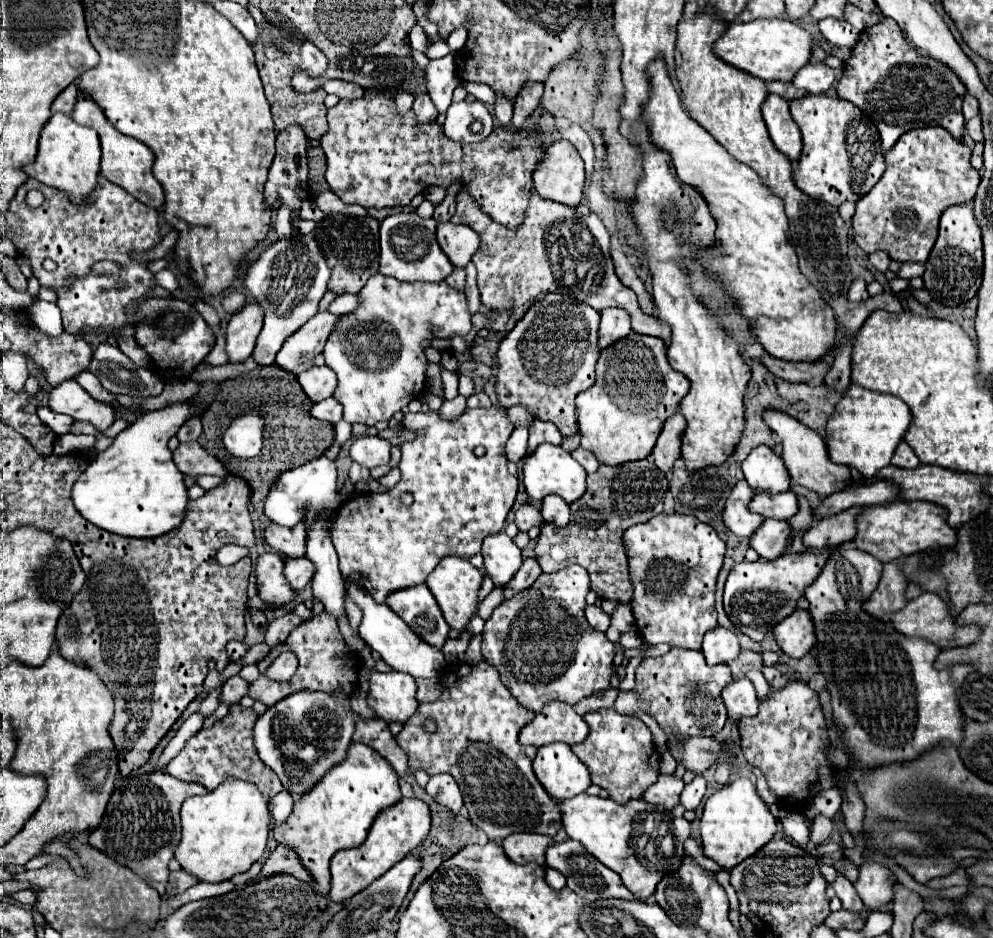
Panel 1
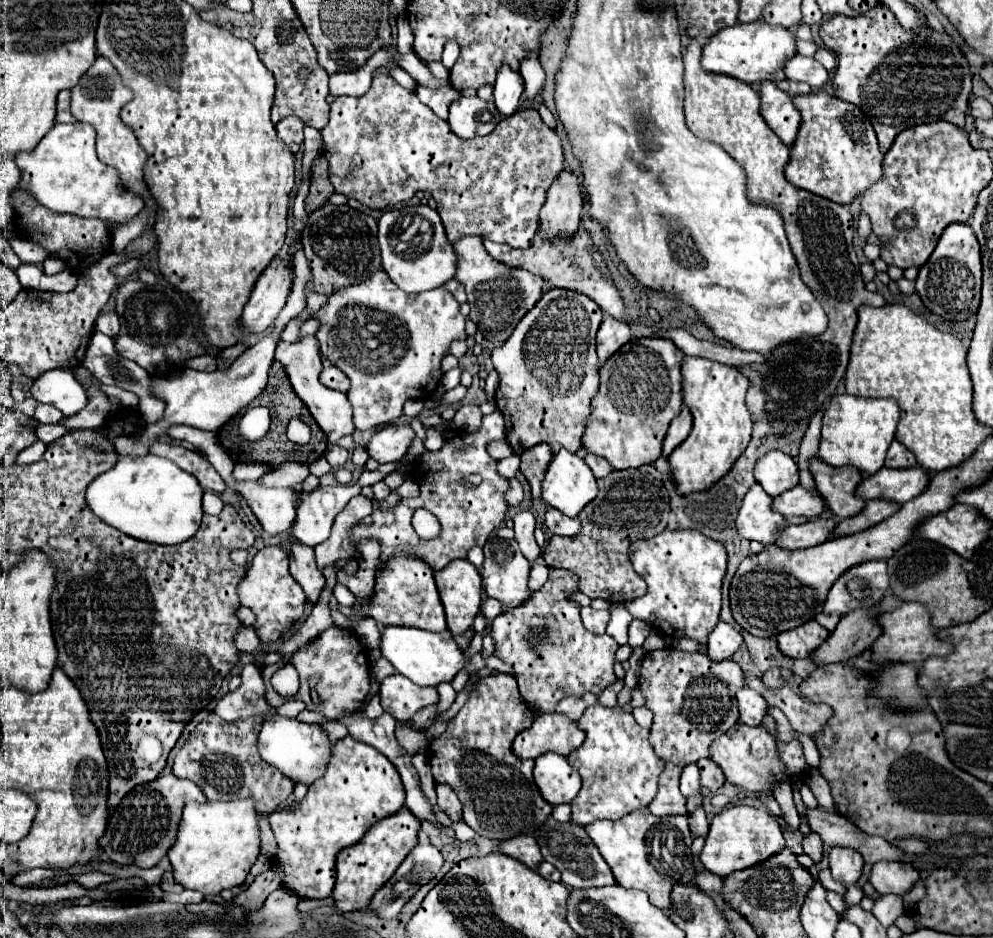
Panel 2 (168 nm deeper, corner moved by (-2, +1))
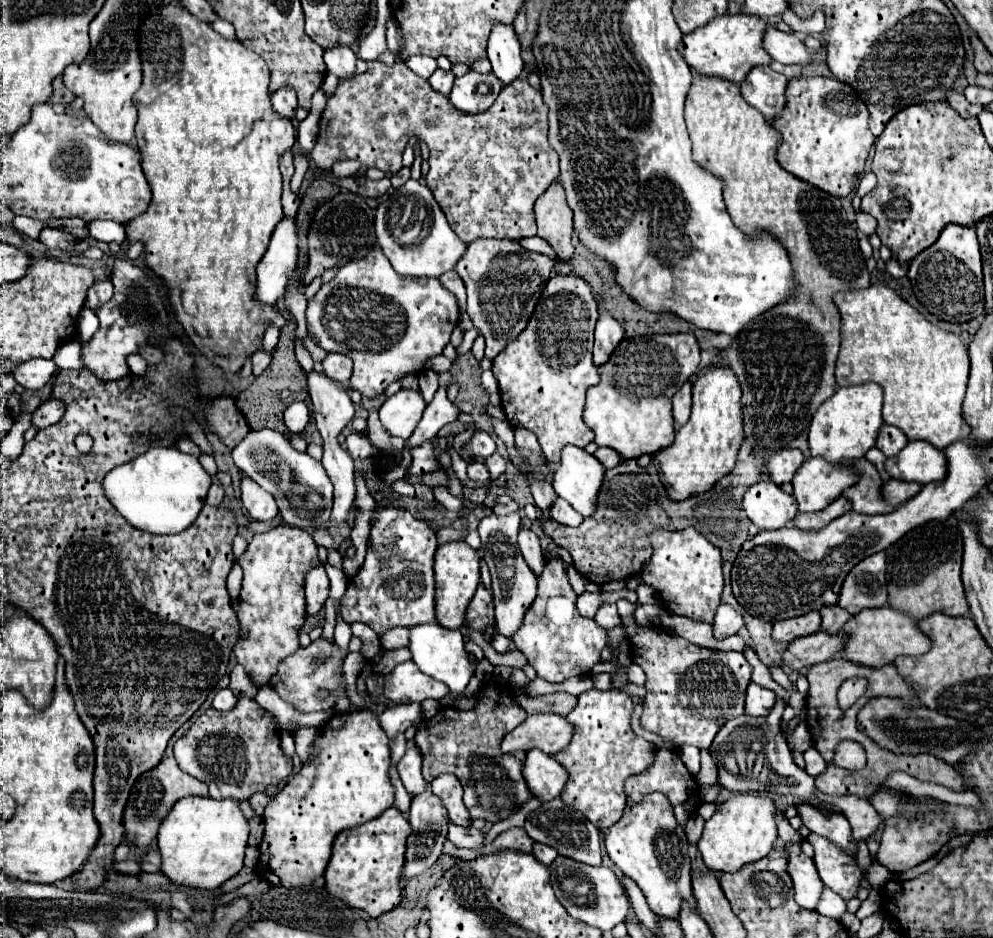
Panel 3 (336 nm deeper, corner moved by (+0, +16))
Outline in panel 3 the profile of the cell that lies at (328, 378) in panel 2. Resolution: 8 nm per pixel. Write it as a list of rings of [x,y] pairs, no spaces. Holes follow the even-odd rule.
[[[328,354],[322,360],[322,368],[324,368],[326,376],[346,384],[350,380],[350,374],[352,374],[352,360],[344,354]]]

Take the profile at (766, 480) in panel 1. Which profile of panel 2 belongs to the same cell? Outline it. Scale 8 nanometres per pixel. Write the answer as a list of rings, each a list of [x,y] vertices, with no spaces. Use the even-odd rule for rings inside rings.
[[[770,451],[770,455],[758,459],[754,475],[770,497],[778,497],[798,485],[798,465],[782,451]]]

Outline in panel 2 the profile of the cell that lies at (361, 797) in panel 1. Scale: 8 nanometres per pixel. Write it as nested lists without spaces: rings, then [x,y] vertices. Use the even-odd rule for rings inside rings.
[[[346,735],[344,739],[340,739],[332,747],[332,757],[330,757],[326,775],[310,785],[308,795],[304,797],[300,807],[296,811],[280,809],[280,811],[270,813],[268,817],[276,843],[278,843],[278,853],[272,857],[272,863],[284,867],[284,887],[294,891],[302,899],[304,897],[312,897],[312,899],[330,897],[334,889],[334,879],[336,879],[334,859],[338,851],[358,843],[374,823],[378,823],[384,817],[390,817],[402,805],[404,805],[404,787],[390,759],[382,755],[378,749],[362,741],[356,741],[352,735]]]

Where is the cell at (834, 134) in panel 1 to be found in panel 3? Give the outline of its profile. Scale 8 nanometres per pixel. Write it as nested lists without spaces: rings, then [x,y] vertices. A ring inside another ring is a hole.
[[[792,78],[786,88],[786,108],[776,118],[774,128],[782,134],[784,142],[778,148],[776,160],[784,170],[798,176],[800,180],[806,180],[820,190],[832,194],[832,196],[848,196],[854,192],[856,184],[862,178],[866,158],[870,154],[870,148],[874,146],[876,138],[868,128],[868,108],[866,104],[856,96],[856,92],[834,78]]]

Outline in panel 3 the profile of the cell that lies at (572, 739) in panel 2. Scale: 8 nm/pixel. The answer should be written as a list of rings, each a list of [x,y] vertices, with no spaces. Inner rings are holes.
[[[532,714],[518,728],[508,732],[502,740],[502,752],[532,750],[540,748],[542,752],[556,754],[572,738],[574,726],[558,714]]]

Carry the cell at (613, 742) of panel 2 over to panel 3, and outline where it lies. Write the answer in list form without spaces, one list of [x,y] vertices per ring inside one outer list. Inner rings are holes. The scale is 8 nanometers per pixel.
[[[596,688],[582,692],[578,696],[578,706],[566,716],[574,724],[574,736],[564,750],[554,754],[554,758],[570,774],[570,780],[560,796],[562,802],[568,804],[570,808],[582,812],[598,828],[610,828],[614,822],[620,820],[624,806],[628,804],[628,796],[624,792],[624,782],[638,772],[646,772],[646,768],[650,768],[650,764],[654,762],[656,746],[632,730],[632,722],[630,722],[632,714],[634,714],[634,704],[626,692],[620,692],[614,688],[606,690],[606,692],[596,690]]]

